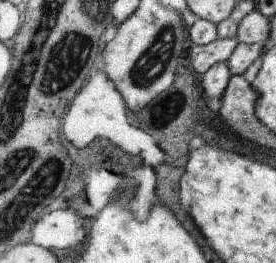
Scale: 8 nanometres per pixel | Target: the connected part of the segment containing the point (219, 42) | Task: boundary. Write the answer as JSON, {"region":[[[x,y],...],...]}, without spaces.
{"region":[[[236,36],[233,39],[218,38],[207,45],[193,45],[189,48],[189,62],[201,77],[215,64],[227,63],[238,44],[240,42]]]}

